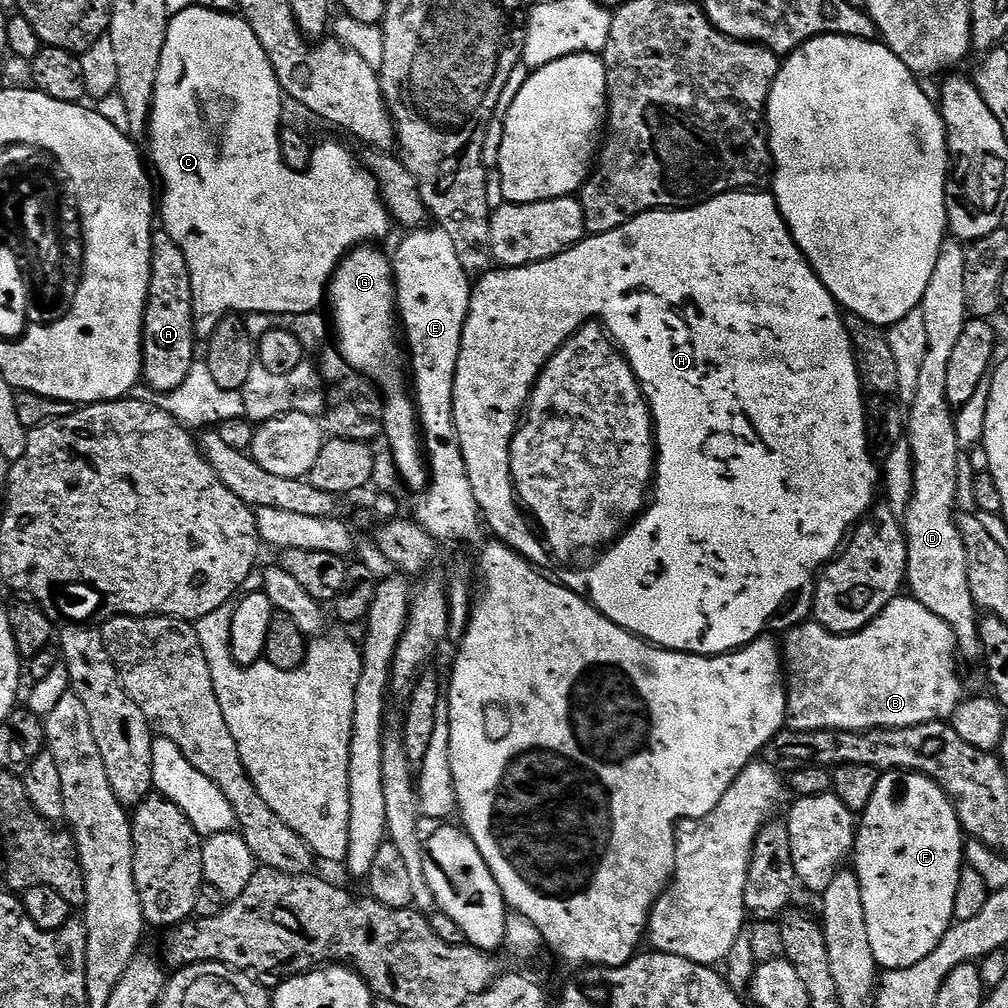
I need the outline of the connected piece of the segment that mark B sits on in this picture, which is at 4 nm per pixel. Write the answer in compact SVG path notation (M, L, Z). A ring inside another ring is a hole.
M901 594L895 600L890 601L885 608L874 617L869 624L857 632L837 634L827 632L821 624L809 622L792 628L782 640L782 660L786 665L786 695L788 698L787 727L794 732L869 732L875 728L905 728L906 726L918 726L931 720L947 721L954 714L954 710L965 699L964 684L956 673L956 660L958 661L958 649L954 630L938 614L930 614L922 602L912 599L911 595Z

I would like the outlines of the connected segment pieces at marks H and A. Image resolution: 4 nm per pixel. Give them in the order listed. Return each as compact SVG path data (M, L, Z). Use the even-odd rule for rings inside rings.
M768 190L727 192L704 204L644 212L618 226L618 230L589 235L573 248L567 248L549 260L521 268L497 267L479 277L472 290L470 310L462 330L458 370L454 374L454 422L458 442L462 446L466 474L470 474L470 486L487 531L541 570L547 569L550 549L530 523L516 495L516 484L512 481L512 439L532 399L536 379L552 361L554 353L583 324L599 321L599 316L604 316L603 327L616 347L624 353L652 412L656 437L654 487L650 492L650 503L644 511L597 555L601 556L585 568L562 569L558 583L583 600L589 600L603 616L610 618L610 622L633 632L641 640L655 644L657 648L666 648L669 652L690 652L694 656L721 656L737 648L745 648L751 640L765 635L767 628L764 627L771 622L772 615L841 551L846 537L868 515L874 504L872 499L876 496L876 484L878 488L878 464L870 451L866 396L862 391L860 372L856 369L856 356L852 353L842 309L830 290L822 286L818 274L794 242L778 210L776 198Z
M163 230L152 234L152 277L144 311L144 371L142 380L153 392L167 393L181 386L197 359L192 283L180 247Z

